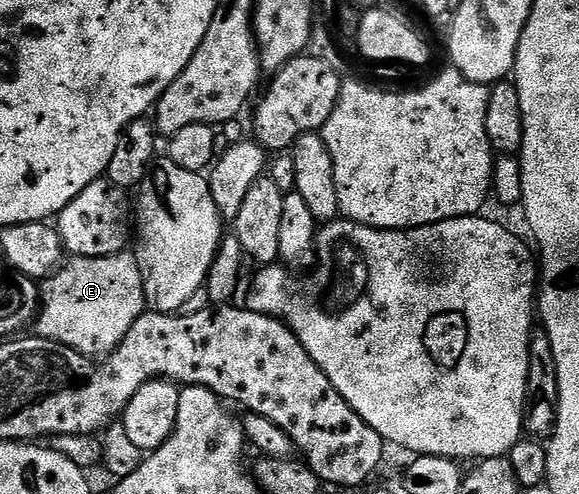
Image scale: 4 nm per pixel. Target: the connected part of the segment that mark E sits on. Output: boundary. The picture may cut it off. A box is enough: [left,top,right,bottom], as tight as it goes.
[33,252,148,356]

